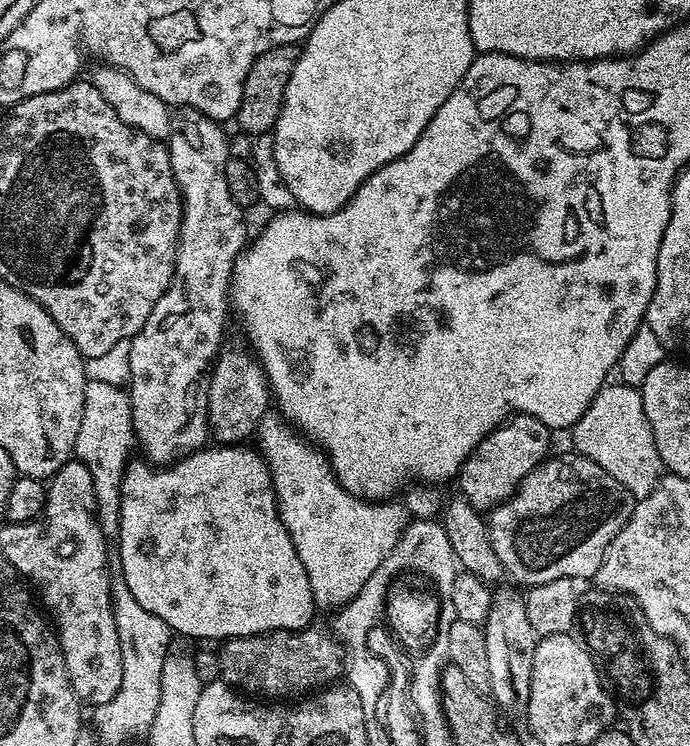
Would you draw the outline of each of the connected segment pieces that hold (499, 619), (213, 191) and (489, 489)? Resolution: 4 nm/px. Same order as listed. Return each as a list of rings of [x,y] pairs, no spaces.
[[[496,588],[493,591],[490,614],[483,624],[486,638],[486,656],[490,667],[489,693],[499,709],[510,710],[527,703],[530,674],[533,670],[533,654],[537,637],[526,615],[523,593],[512,588]]]
[[[181,107],[179,111],[175,113],[172,121],[172,134],[166,141],[166,147],[170,153],[170,162],[174,170],[174,178],[176,179],[176,184],[180,188],[180,198],[182,201],[180,237],[176,243],[176,269],[172,275],[172,285],[165,290],[162,294],[162,298],[158,298],[158,302],[154,306],[150,318],[146,318],[146,326],[142,326],[142,330],[138,330],[138,334],[131,339],[130,374],[132,375],[132,379],[126,388],[128,397],[132,401],[132,420],[135,443],[138,445],[138,448],[140,444],[141,450],[144,451],[141,452],[143,459],[147,460],[148,463],[153,466],[171,466],[175,464],[176,461],[183,460],[184,457],[190,455],[191,452],[199,452],[210,440],[210,429],[208,426],[208,377],[212,371],[213,363],[222,345],[225,343],[224,323],[228,320],[228,312],[230,316],[232,267],[236,265],[236,260],[240,257],[241,252],[244,251],[246,241],[249,239],[248,228],[244,225],[245,213],[242,211],[240,205],[234,202],[234,198],[230,198],[230,190],[226,190],[226,174],[224,173],[224,167],[228,161],[230,149],[228,149],[228,140],[224,137],[224,132],[220,128],[223,127],[221,127],[217,121],[210,120],[206,114],[202,114],[193,108]]]
[[[516,414],[505,420],[499,428],[495,428],[490,435],[482,438],[479,446],[470,453],[464,465],[460,467],[459,495],[477,510],[499,508],[505,500],[516,493],[516,487],[539,464],[544,463],[549,455],[548,447],[552,444],[552,436],[553,433],[537,416]]]

